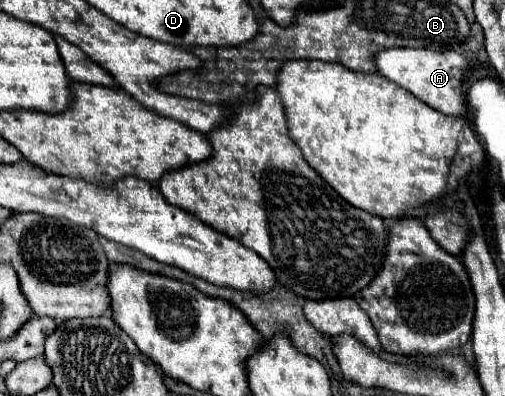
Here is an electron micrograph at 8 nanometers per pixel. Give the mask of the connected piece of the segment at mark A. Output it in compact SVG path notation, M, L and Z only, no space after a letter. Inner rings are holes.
M392 47L384 49L374 55L376 71L410 91L414 97L424 101L436 111L442 111L446 115L458 115L462 117L466 113L466 101L462 95L462 79L466 77L468 69L472 69L472 63L466 55L458 51L430 51L430 49L408 49L408 47Z

